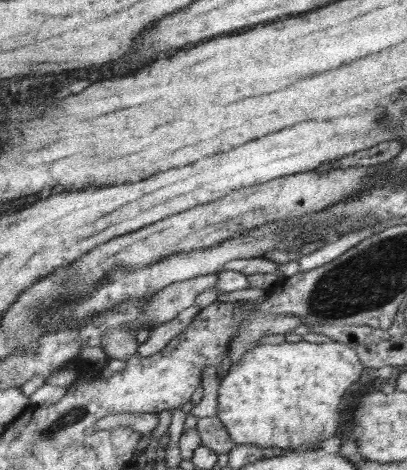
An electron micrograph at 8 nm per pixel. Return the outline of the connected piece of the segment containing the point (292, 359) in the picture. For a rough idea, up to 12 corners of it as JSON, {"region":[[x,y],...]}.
{"region":[[339,342],[261,344],[216,415],[234,444],[334,435],[361,377]]}

